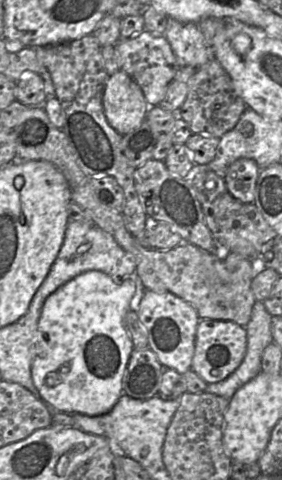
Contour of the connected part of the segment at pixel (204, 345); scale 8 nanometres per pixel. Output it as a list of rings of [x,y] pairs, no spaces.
[[[200,318],[191,368],[208,384],[220,382],[240,365],[245,356],[246,348],[247,332],[243,326],[230,320]]]

